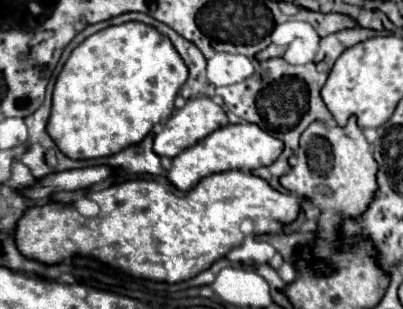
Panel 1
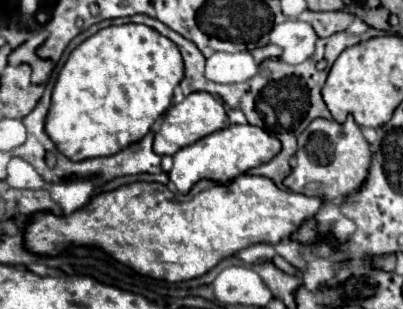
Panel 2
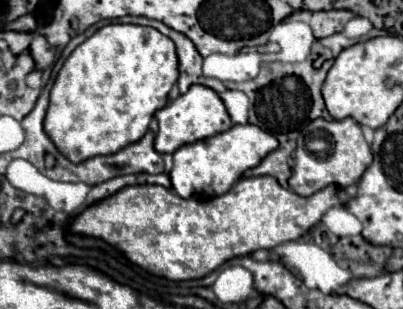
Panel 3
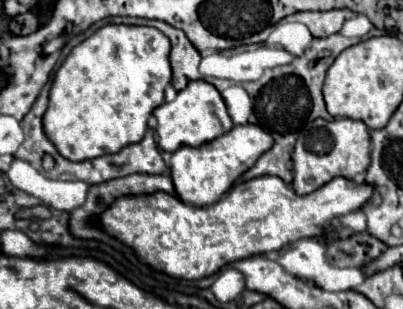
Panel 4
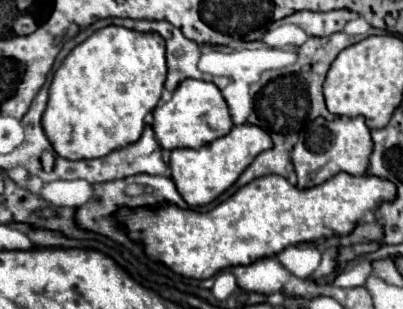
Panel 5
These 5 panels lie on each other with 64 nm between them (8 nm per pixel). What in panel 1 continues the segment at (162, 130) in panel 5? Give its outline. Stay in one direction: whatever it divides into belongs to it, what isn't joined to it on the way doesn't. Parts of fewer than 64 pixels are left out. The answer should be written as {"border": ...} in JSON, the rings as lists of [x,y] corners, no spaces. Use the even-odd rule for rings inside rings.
{"border":[[[206,96],[190,98],[184,108],[168,118],[164,130],[154,138],[154,152],[174,158],[224,124],[228,124],[228,118],[218,104]]]}

